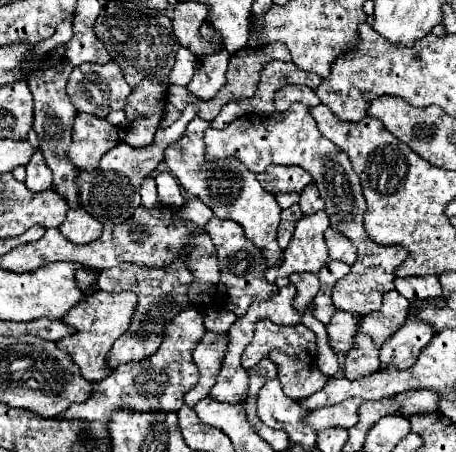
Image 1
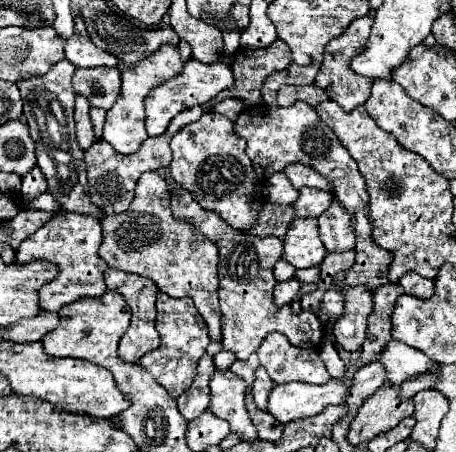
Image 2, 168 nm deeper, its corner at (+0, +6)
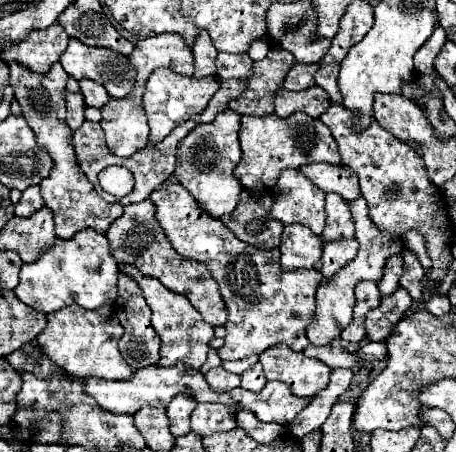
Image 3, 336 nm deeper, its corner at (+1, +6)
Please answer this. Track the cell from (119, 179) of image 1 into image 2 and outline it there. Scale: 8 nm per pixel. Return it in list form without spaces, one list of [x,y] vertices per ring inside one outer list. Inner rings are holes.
[[[203,105],[199,107],[193,107],[193,109],[187,109],[187,111],[181,111],[173,121],[171,125],[167,127],[167,131],[159,137],[147,137],[141,145],[139,151],[131,153],[131,155],[121,155],[117,153],[107,141],[99,139],[95,141],[89,151],[85,151],[85,165],[87,165],[87,179],[89,179],[89,195],[91,195],[91,201],[95,205],[101,205],[101,209],[105,209],[107,215],[117,215],[117,213],[123,213],[129,203],[133,201],[133,189],[137,185],[137,179],[145,173],[145,171],[159,171],[159,169],[165,169],[169,167],[171,163],[171,147],[169,147],[169,141],[171,137],[181,131],[185,125],[197,121],[203,113],[207,113],[207,109]]]

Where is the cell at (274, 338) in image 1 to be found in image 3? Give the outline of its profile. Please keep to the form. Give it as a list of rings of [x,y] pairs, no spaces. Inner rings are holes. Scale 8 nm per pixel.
[[[180,183],[156,189],[152,193],[152,201],[156,205],[156,219],[160,221],[172,247],[186,259],[196,259],[208,265],[212,277],[220,285],[228,311],[224,345],[218,349],[218,357],[222,361],[260,355],[276,343],[286,343],[294,351],[304,351],[310,345],[306,327],[314,317],[314,293],[322,281],[320,271],[282,271],[278,263],[278,249],[258,249],[250,243],[238,241],[220,219],[208,217],[208,213],[198,207],[192,193],[188,193],[188,189]]]

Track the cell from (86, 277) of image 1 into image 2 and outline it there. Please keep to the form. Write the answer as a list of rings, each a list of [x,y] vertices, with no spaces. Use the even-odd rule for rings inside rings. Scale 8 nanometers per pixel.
[[[67,213],[65,217],[55,215],[49,223],[45,223],[33,237],[25,239],[17,249],[17,263],[31,263],[31,261],[49,261],[57,265],[57,277],[39,289],[39,305],[45,311],[59,311],[63,305],[79,301],[83,297],[101,297],[107,291],[103,281],[103,273],[109,267],[103,259],[99,259],[101,247],[101,223],[89,215]]]

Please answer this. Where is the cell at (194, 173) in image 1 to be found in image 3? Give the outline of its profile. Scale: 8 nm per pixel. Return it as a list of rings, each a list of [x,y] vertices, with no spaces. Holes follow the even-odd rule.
[[[226,109],[218,113],[212,123],[196,125],[178,143],[174,175],[178,183],[186,187],[194,195],[194,199],[200,201],[202,209],[214,219],[232,213],[240,201],[240,193],[244,191],[240,179],[234,177],[234,169],[238,167],[238,161],[242,157],[242,149],[238,143],[238,129],[240,129],[240,115],[234,113],[232,109]]]

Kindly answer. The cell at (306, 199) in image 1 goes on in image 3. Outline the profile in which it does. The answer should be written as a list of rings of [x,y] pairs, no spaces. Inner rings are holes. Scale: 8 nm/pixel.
[[[286,169],[276,187],[272,189],[272,219],[288,223],[300,223],[310,227],[316,235],[322,233],[326,213],[324,213],[324,193],[312,185],[298,169]]]

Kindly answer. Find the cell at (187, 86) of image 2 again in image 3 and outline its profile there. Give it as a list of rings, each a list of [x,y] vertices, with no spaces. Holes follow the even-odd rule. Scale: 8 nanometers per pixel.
[[[156,69],[152,73],[152,77],[146,83],[146,91],[142,97],[144,103],[144,113],[148,119],[148,127],[150,127],[150,143],[158,143],[162,141],[176,125],[188,121],[190,117],[194,117],[196,113],[200,113],[200,109],[204,109],[208,105],[208,101],[212,99],[212,95],[220,89],[220,79],[216,75],[212,77],[180,77],[178,73],[172,73],[170,69]]]

